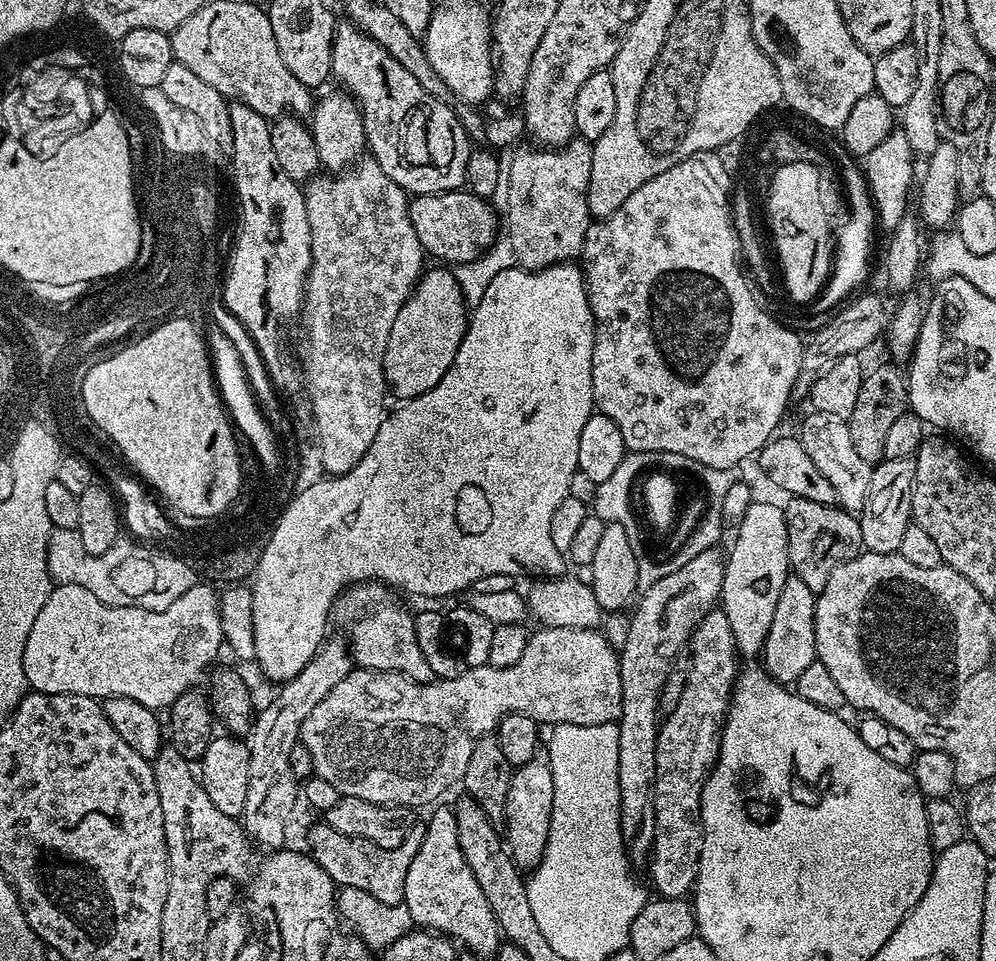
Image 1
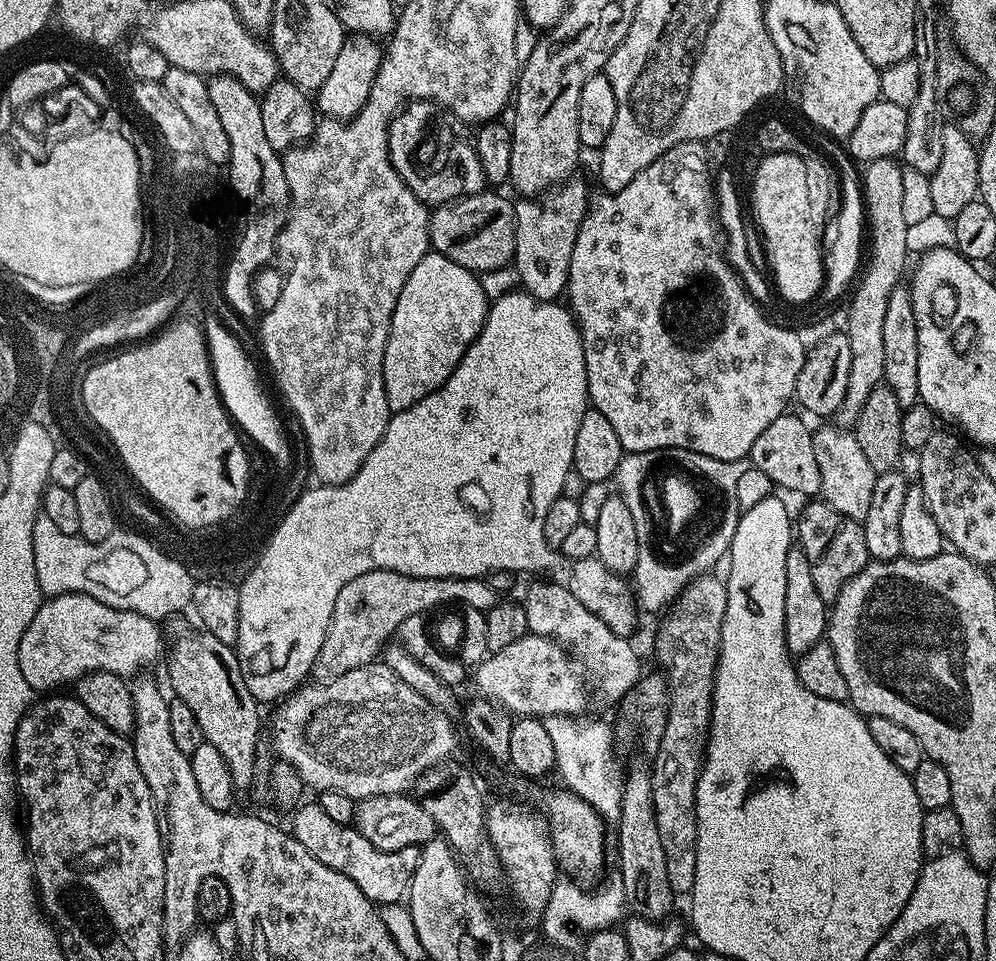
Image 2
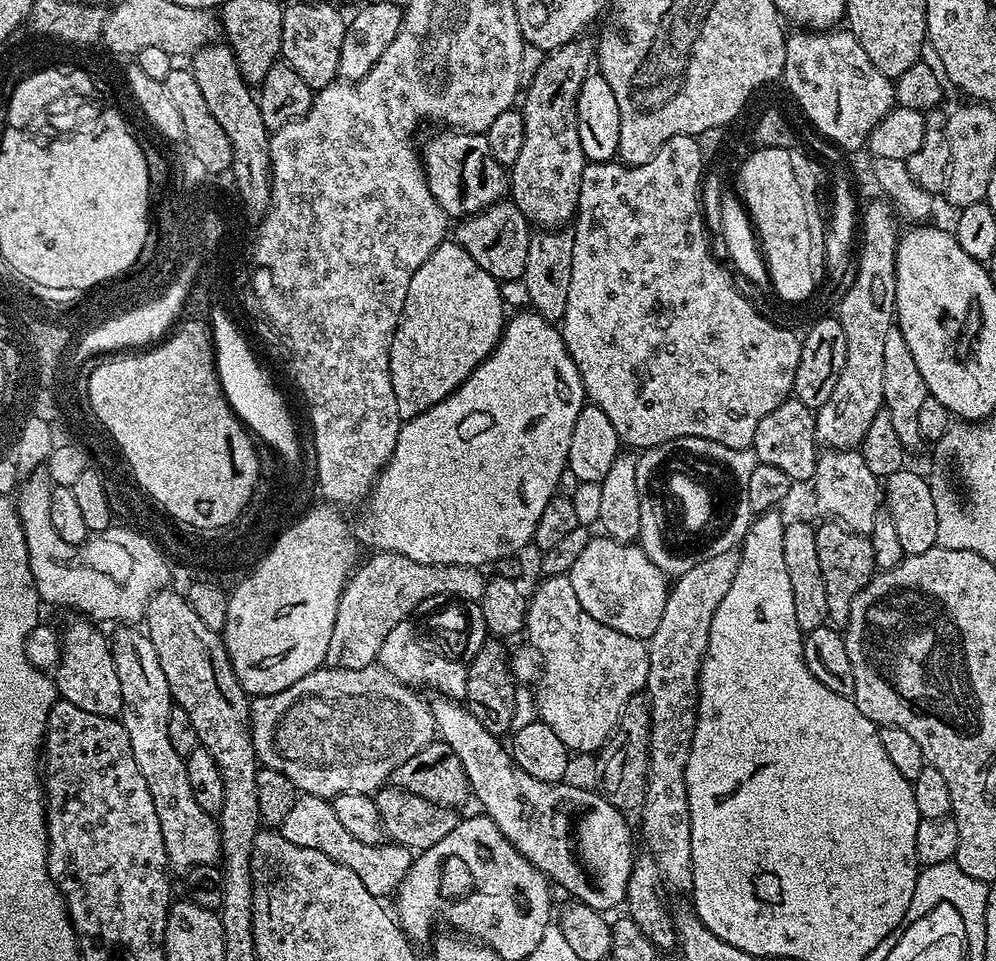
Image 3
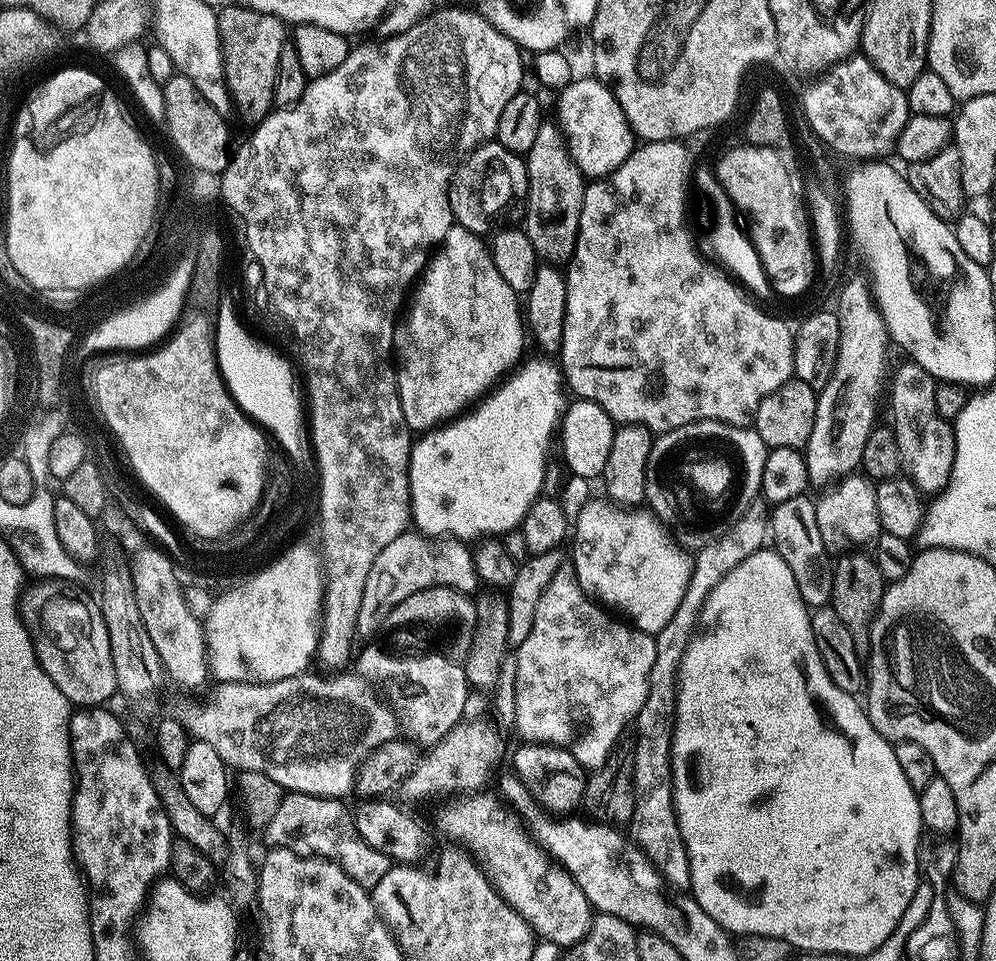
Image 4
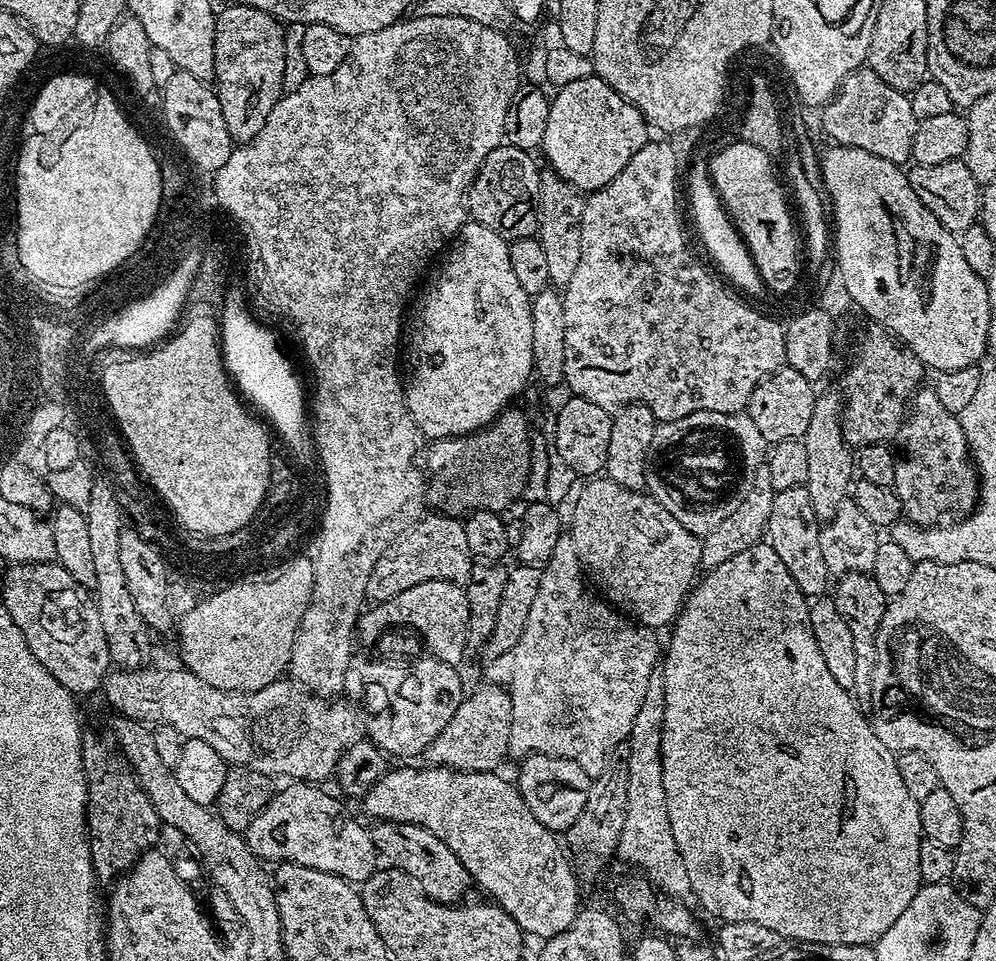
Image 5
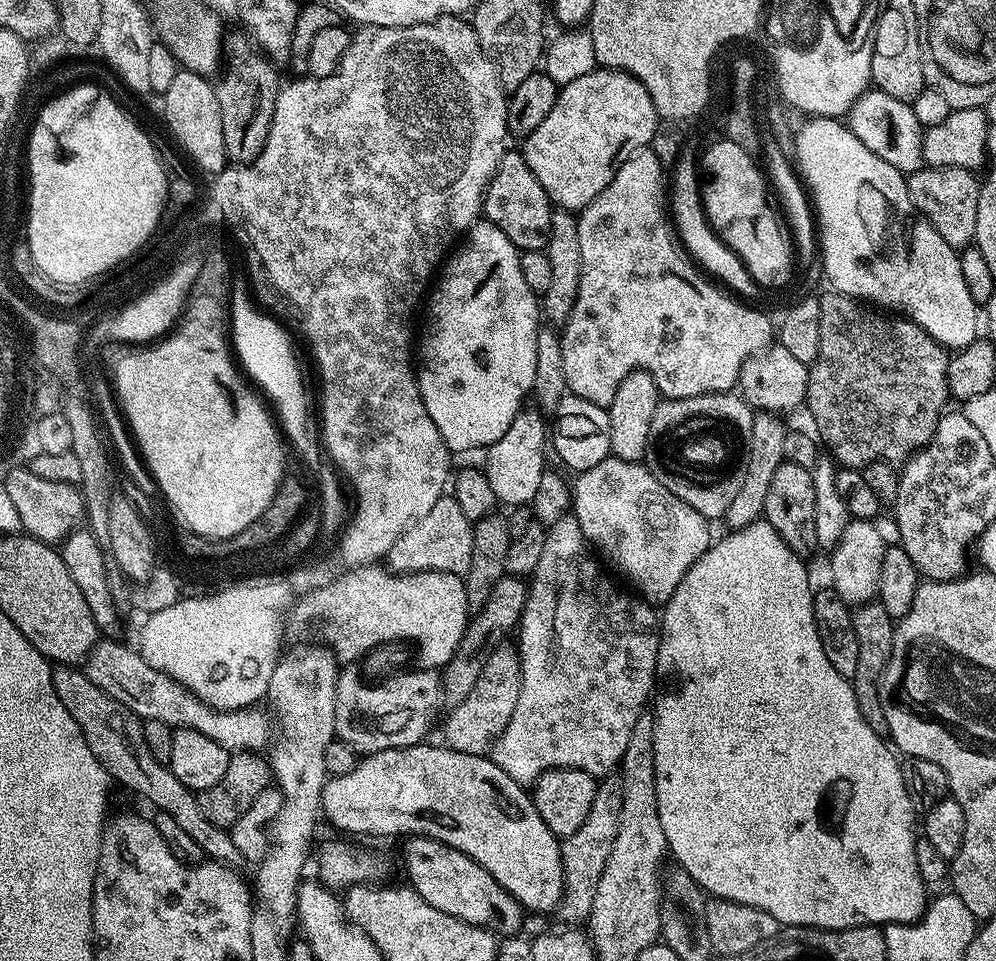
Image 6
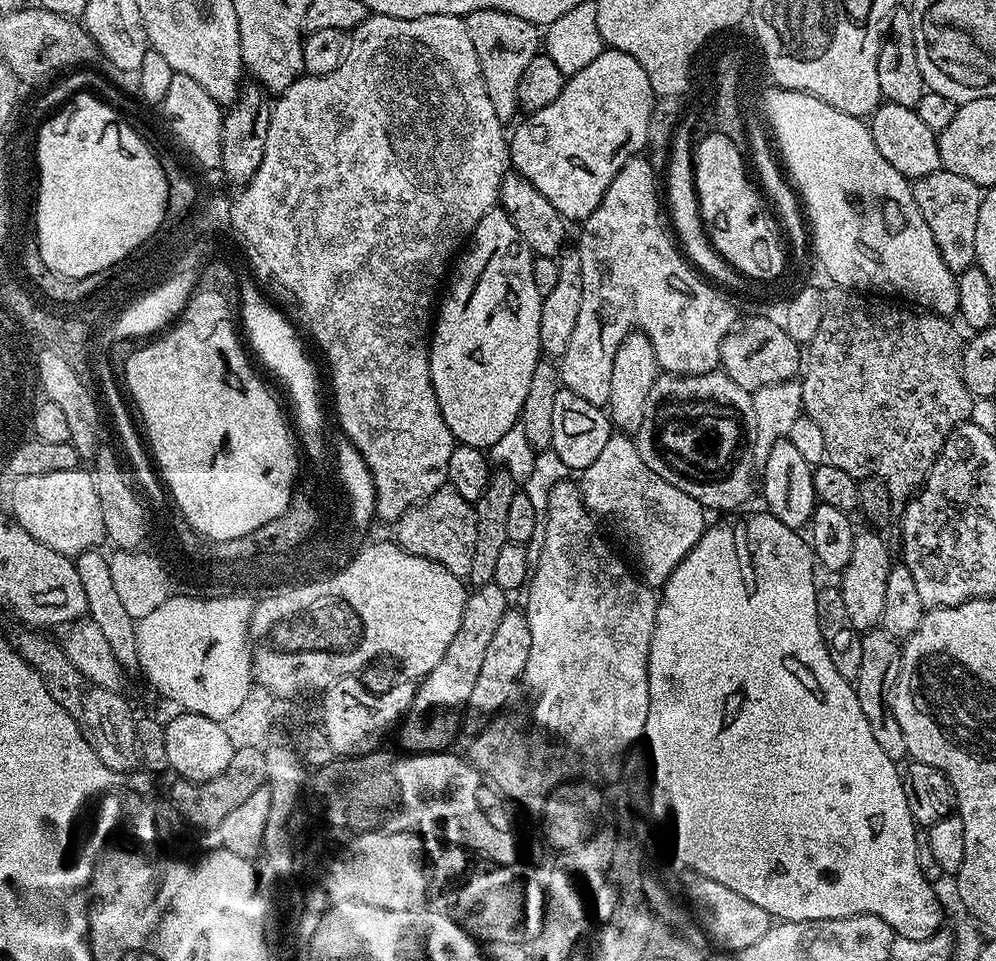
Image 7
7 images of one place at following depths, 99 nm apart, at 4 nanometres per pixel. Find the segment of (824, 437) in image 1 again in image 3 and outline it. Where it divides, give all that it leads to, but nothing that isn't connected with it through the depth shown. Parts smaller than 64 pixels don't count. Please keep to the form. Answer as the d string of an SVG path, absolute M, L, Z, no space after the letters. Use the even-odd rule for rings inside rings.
M824 450L816 457L816 504L829 521L843 524L859 536L874 530L874 518L882 510L881 477L870 474L859 450Z

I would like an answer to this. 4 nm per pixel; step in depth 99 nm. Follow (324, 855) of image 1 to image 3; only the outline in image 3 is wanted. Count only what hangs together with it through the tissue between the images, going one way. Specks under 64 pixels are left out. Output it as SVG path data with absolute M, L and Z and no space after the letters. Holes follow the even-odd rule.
M297 795L290 814L287 814L285 820L281 822L278 831L290 842L294 842L294 846L318 850L334 858L334 862L346 866L346 870L354 870L354 874L362 878L362 886L366 886L366 890L370 890L370 894L378 898L391 897L395 893L414 859L413 849L403 848L400 844L358 842L358 838L354 838L354 834L348 833L342 822L338 822L331 803L323 796Z

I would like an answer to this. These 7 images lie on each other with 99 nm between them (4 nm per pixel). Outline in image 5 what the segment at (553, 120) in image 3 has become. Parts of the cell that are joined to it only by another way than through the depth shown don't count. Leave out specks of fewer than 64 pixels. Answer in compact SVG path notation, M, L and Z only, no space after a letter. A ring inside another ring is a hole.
M541 171L540 198L536 202L536 234L546 257L550 278L549 285L557 290L568 287L574 270L578 270L578 258L582 258L582 236L580 219L584 213L585 197L564 183L555 172Z

